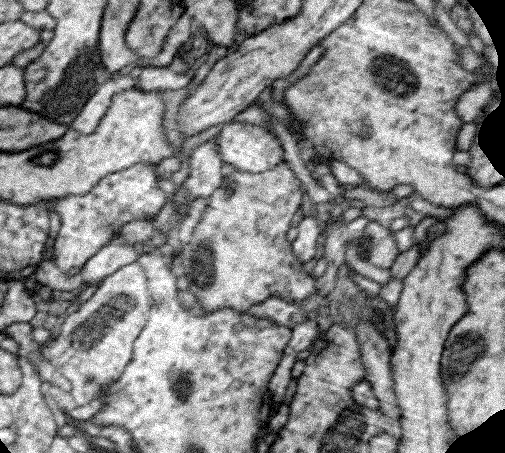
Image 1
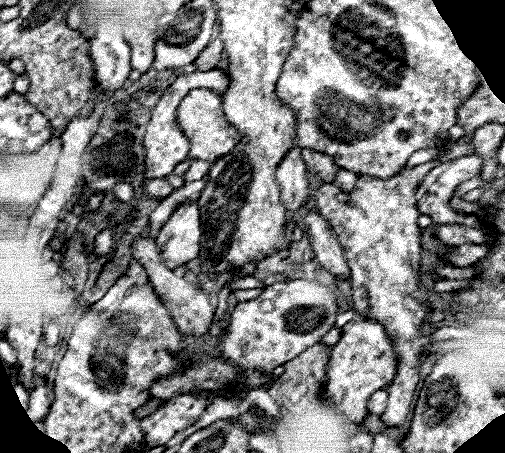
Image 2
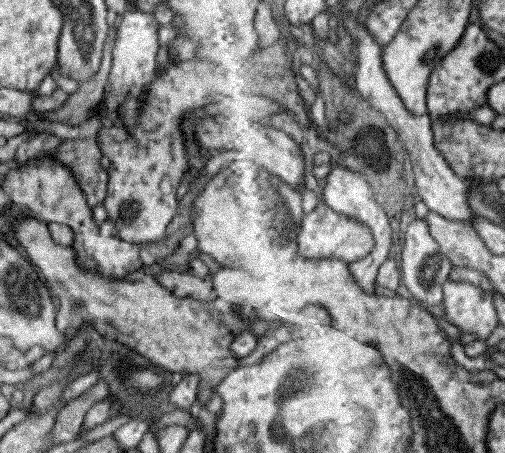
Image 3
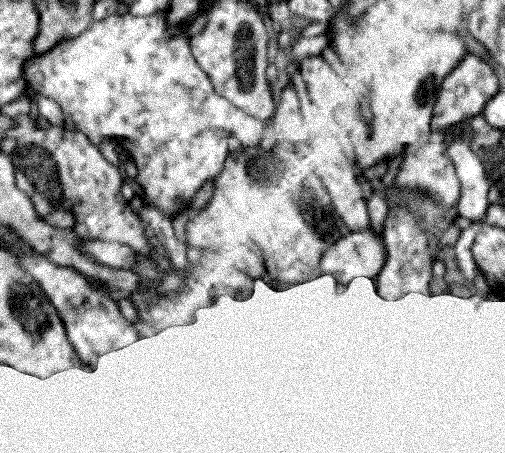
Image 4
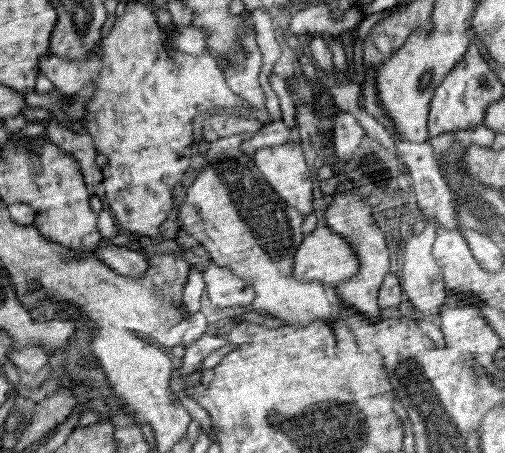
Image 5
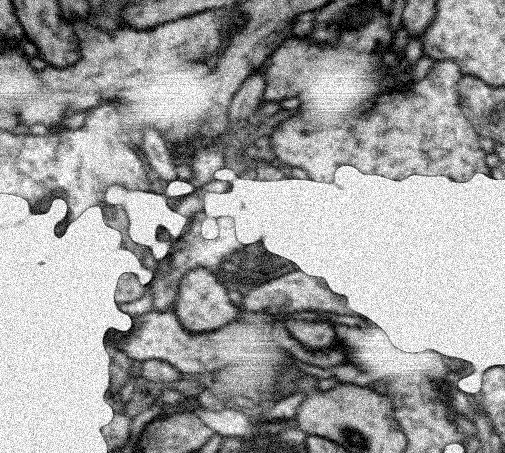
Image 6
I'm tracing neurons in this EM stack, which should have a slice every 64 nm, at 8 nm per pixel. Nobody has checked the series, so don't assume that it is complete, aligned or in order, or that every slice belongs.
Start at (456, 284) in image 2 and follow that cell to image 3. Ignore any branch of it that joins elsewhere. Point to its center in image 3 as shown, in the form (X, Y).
(75, 389)

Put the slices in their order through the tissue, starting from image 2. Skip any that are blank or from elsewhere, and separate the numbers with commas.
2, 3, 5, 6, 4, 1

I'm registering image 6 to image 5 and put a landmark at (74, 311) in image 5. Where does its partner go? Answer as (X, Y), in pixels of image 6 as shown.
(198, 55)

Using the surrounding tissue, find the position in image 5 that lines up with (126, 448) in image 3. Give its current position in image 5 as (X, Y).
(124, 429)

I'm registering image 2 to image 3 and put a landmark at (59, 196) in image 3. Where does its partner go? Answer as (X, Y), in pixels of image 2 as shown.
(335, 384)

